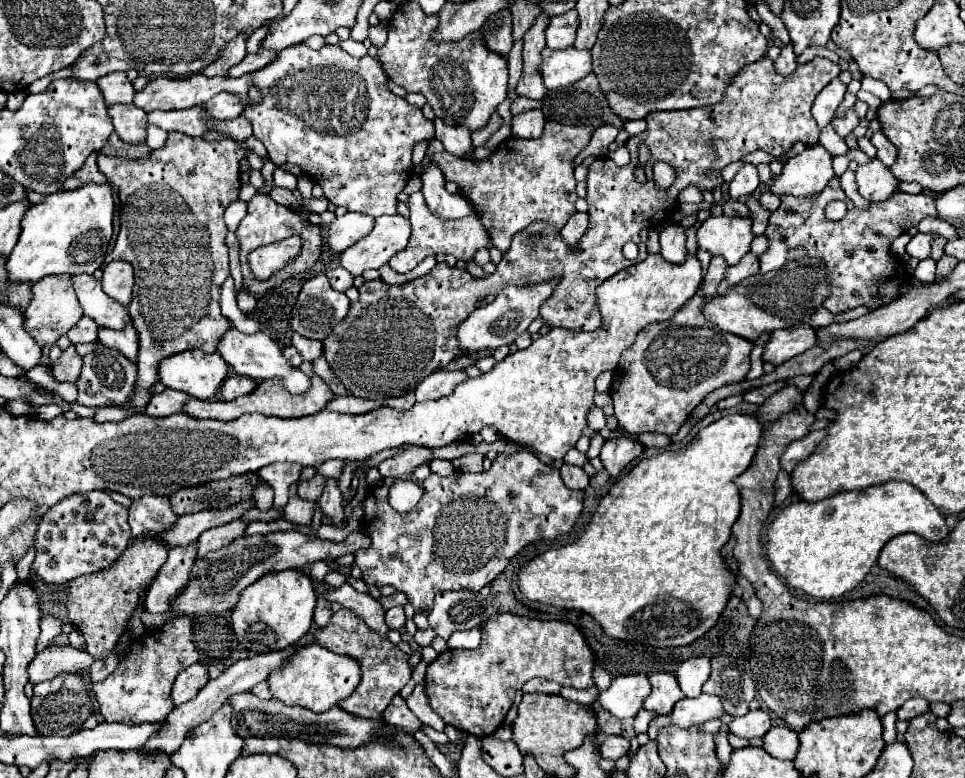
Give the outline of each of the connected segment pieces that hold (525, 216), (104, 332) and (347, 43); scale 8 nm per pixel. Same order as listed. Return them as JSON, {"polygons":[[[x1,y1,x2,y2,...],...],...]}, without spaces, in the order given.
{"polygons":[[[546,122,544,134,540,138,528,142,520,138,508,138,480,164,454,158,446,152,434,154,432,162,442,168,446,180,458,184,458,188,474,204,476,214,482,218,492,244,506,252,510,248,512,236,524,230,532,220,548,220,556,228,562,228,576,212,574,202,578,196,572,162,590,142,592,132,592,126,562,126,556,122]],[[128,324,122,332,100,328,98,340,106,348,112,348,112,350,118,350,120,354,124,354,128,360,132,360,132,362,138,360,138,334,132,324]],[[344,40,344,42,340,42,340,48,342,50,346,50,348,54,352,54,352,56,366,56,368,54,368,48,362,44,362,42,356,42,356,40]]]}

